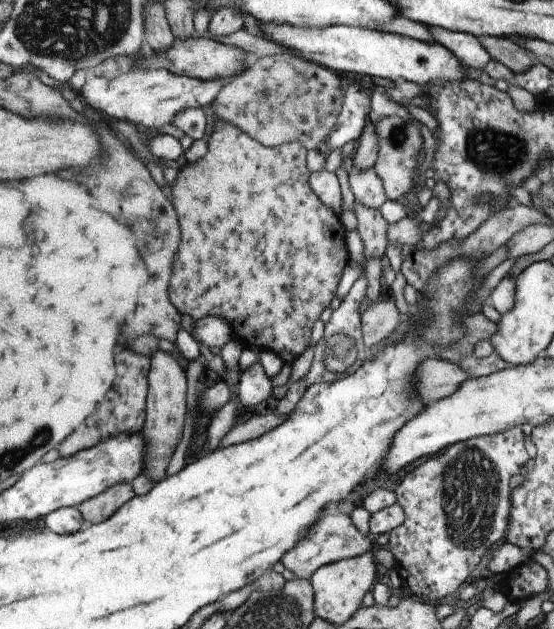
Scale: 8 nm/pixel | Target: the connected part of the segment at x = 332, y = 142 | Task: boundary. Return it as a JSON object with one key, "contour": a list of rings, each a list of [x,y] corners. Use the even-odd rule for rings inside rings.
{"contour":[[[350,83],[344,93],[342,111],[338,113],[336,125],[330,131],[326,143],[330,151],[342,149],[344,143],[358,139],[364,131],[364,121],[370,115],[370,91],[364,91],[358,83]]]}

